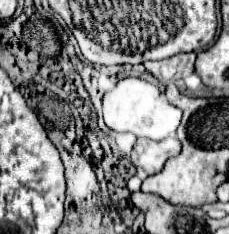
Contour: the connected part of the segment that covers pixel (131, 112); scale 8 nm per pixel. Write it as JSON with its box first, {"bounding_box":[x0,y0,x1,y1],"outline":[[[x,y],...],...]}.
{"bounding_box":[104,78,182,140],"outline":[[[126,78],[104,96],[104,122],[114,132],[132,132],[136,136],[146,136],[152,140],[177,138],[181,118],[182,111],[164,98],[158,86],[140,78]]]}

